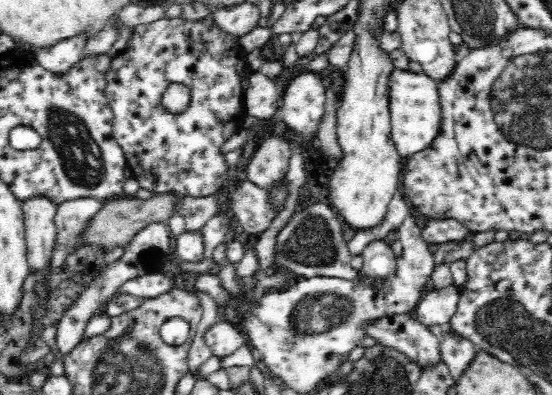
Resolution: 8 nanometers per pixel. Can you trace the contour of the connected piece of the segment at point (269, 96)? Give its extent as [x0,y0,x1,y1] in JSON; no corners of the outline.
[243,71,277,120]

